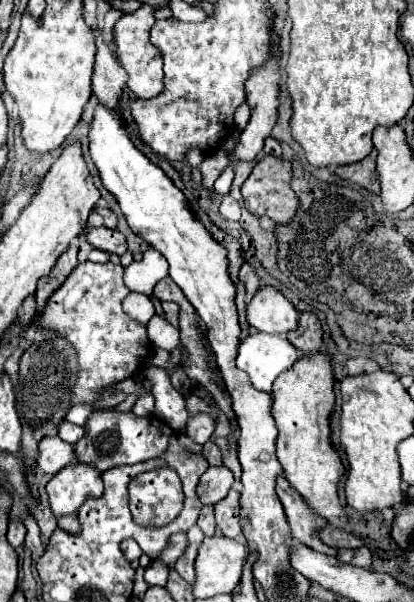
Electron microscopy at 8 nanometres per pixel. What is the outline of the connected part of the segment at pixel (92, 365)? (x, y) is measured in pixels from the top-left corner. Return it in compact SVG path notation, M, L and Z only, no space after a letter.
M112 262L78 264L64 280L64 284L54 290L52 298L48 298L46 308L34 314L32 322L28 324L24 350L42 346L56 336L64 338L76 350L78 378L74 384L72 406L96 404L102 398L102 390L122 382L124 378L134 376L134 372L144 364L150 354L146 326L132 320L122 310L122 300L130 294L122 280L122 274L124 268Z

